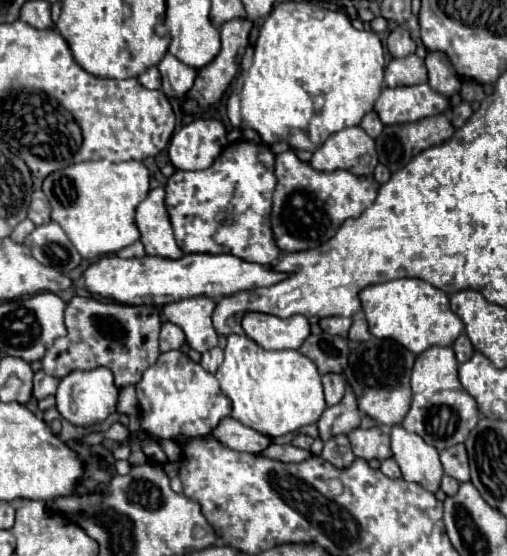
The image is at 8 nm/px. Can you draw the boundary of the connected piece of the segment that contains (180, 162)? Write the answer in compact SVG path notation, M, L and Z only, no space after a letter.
M197 118L173 134L169 142L169 160L177 170L205 170L225 146L223 124L213 118Z

